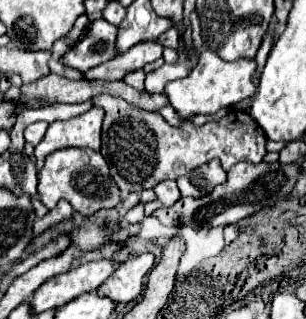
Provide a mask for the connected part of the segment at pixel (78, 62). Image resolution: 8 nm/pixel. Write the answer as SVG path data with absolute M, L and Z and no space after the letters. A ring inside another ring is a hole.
M104 19L92 21L88 25L88 31L82 35L82 39L66 51L66 55L62 59L64 65L80 69L80 71L88 71L88 69L116 57L116 53L114 53L116 33L118 33L118 27L110 25L108 21L104 21Z

